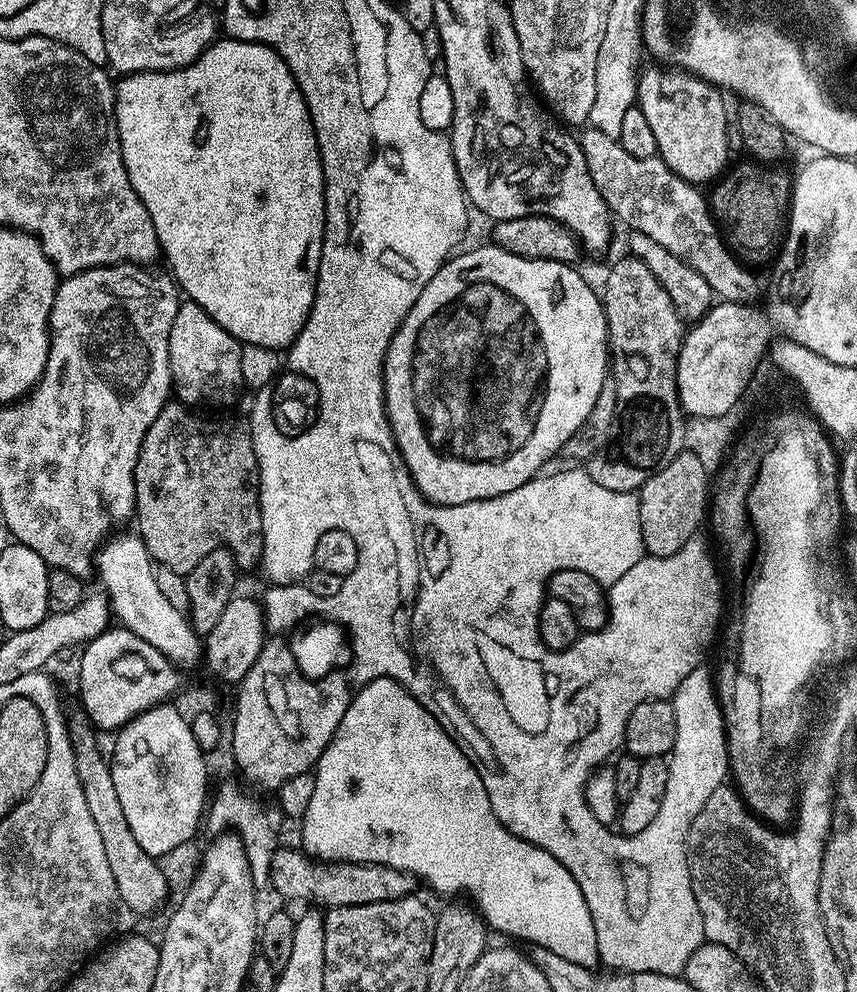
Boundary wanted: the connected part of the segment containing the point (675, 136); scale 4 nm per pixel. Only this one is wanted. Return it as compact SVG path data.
M672 66L662 67L645 67L639 73L636 104L646 116L657 139L658 156L666 166L689 184L703 186L707 180L715 181L730 159L727 148L730 121L728 108L724 105L725 93L700 76Z

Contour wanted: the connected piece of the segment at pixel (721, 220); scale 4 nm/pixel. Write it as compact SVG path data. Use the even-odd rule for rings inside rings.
M756 162L748 163L752 164L740 164L737 168L729 167L719 177L718 183L715 185L717 188L713 190L712 194L710 193L711 213L733 256L748 266L764 263L767 265L777 255L782 244L782 237L786 232L786 213L790 208L793 181L786 173L775 172L772 169L775 167L761 166Z

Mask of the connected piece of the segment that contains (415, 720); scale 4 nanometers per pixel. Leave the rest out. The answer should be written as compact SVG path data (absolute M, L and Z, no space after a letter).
M383 676L363 685L353 695L346 714L342 714L342 722L338 722L338 730L334 738L326 746L324 755L316 763L316 781L314 782L314 794L310 797L310 806L306 809L302 821L300 836L304 839L303 851L318 861L344 861L346 863L376 863L388 864L400 871L408 872L411 876L424 880L436 892L448 896L444 898L456 898L459 892L465 892L467 899L471 901L477 912L484 918L485 924L493 933L505 932L508 936L518 936L522 940L529 940L529 945L550 950L550 954L558 954L558 958L566 958L570 962L578 962L578 966L586 966L595 969L600 955L598 954L598 940L594 938L594 918L590 918L590 906L586 906L586 898L582 898L582 890L578 882L546 850L518 838L494 814L490 806L490 798L486 794L486 786L478 774L478 770L466 758L466 754L448 735L447 730L436 721L436 716L430 714L421 704L411 696L408 691L397 681L389 676Z

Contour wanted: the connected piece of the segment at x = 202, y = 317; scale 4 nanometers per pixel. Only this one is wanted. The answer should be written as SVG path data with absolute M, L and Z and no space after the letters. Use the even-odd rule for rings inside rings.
M181 303L178 314L174 314L174 326L170 326L170 374L175 399L189 406L234 403L246 388L240 349L240 341L218 326L202 306Z

